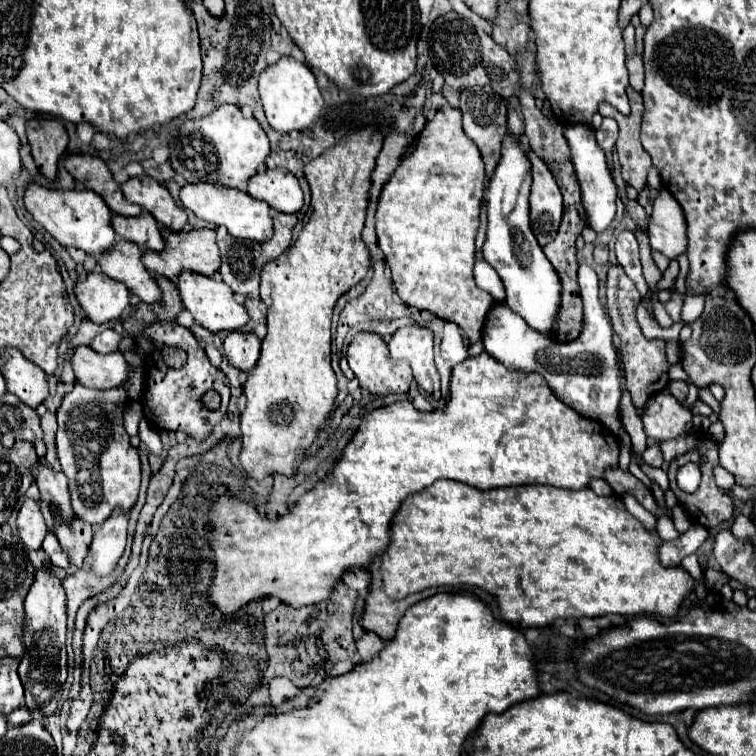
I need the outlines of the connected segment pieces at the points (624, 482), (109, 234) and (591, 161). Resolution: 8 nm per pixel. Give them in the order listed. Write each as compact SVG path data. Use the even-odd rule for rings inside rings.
M615 467L615 469L609 469L609 471L603 475L603 479L609 483L609 487L611 487L617 495L623 495L623 493L633 495L633 497L635 497L645 509L649 509L653 515L657 515L657 511L665 513L665 511L655 503L651 491L649 491L639 479L635 479L631 473L627 473L627 471Z
M29 183L23 195L25 209L33 219L43 225L63 247L79 247L87 255L101 255L115 243L115 231L111 227L111 211L97 195L89 189L47 189L37 183Z
M565 125L563 127L563 135L569 141L571 147L571 159L575 165L575 173L581 185L581 197L583 197L583 207L587 211L587 219L589 219L589 227L593 231L605 231L613 217L615 217L615 199L617 199L617 189L611 177L611 169L607 165L607 157L603 153L603 149L597 145L595 141L595 131L591 131L593 127L585 127L585 125Z

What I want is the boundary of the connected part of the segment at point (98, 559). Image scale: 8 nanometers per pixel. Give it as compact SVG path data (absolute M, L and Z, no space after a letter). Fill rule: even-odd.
M113 511L113 515L95 533L89 545L89 553L91 553L91 565L99 575L109 575L117 565L119 557L123 555L127 539L127 521L129 513Z

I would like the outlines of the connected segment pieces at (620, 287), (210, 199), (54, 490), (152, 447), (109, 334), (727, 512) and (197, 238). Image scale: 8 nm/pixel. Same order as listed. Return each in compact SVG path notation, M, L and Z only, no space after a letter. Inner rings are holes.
M619 265L609 267L606 288L607 313L616 340L619 342L618 349L621 353L625 388L631 393L635 409L641 411L651 395L655 395L657 391L663 391L669 385L669 375L667 375L669 361L665 357L665 341L649 341L643 337L643 333L637 325L637 319L635 319L635 309L641 301L641 295L637 291L635 283L623 273L623 269Z
M197 183L197 185L183 185L179 191L181 203L191 209L197 217L213 223L213 225L225 225L233 237L241 239L253 239L253 241L267 241L273 235L273 219L271 209L265 201L253 199L251 195L239 191L221 187L215 183Z
M37 461L31 467L31 473L41 493L39 503L41 503L45 523L49 525L49 531L55 531L57 525L73 519L71 499L67 491L67 477L61 471L55 471L41 461Z
M141 419L141 423L139 423L139 437L141 437L141 441L145 443L145 447L147 447L151 453L159 455L163 443L161 443L161 439L159 439L157 429L155 429L147 419Z
M105 329L103 333L99 333L91 347L97 351L97 353L111 353L111 351L117 351L119 349L119 341L121 341L121 335L115 333L113 329Z
M699 433L699 443L701 443L701 447L703 447L703 453L701 453L701 455L705 455L705 461L701 459L699 453L687 453L687 455L681 455L681 457L673 459L673 461L671 461L671 467L669 467L669 485L671 485L671 491L677 495L679 505L685 507L687 515L689 515L695 523L699 523L699 525L703 525L703 527L707 527L707 529L713 529L713 527L719 527L721 523L725 523L725 521L729 521L729 519L733 517L733 499L731 499L727 493L721 493L719 487L715 485L715 479L713 479L713 467L719 463L719 461L717 461L717 443L715 443L713 439L709 439L705 433ZM689 461L697 463L697 465L701 467L701 475L703 475L703 477L701 477L701 485L699 485L699 489L697 489L695 493L683 493L683 491L677 487L677 483L675 483L677 467L681 467L681 465L685 465L685 463L689 463Z
M163 227L161 231L165 239L165 249L163 251L145 251L143 253L143 265L151 271L151 275L163 275L171 281L177 279L181 271L193 271L211 277L219 269L219 249L215 241L215 231L213 229L191 229L191 231L169 231Z

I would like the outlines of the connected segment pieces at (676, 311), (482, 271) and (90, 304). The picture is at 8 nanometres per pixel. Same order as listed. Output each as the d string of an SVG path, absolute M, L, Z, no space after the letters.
M673 291L673 299L671 299L669 303L665 303L665 309L667 309L667 313L671 315L671 319L673 319L675 323L681 321L681 305L683 305L683 297Z
M487 261L475 263L475 281L477 281L477 287L491 293L495 301L505 301L505 287L503 287L497 271Z
M87 273L85 279L75 283L75 297L83 307L87 319L101 325L115 321L129 307L129 291L105 273Z

